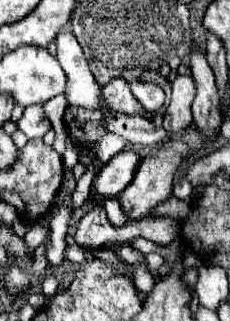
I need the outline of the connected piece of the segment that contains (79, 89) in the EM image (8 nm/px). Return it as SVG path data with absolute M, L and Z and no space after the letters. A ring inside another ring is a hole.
M61 31L55 39L57 43L57 59L67 73L67 103L75 107L99 109L101 107L101 91L99 85L89 71L89 65L83 57L81 45L77 43L71 31Z

